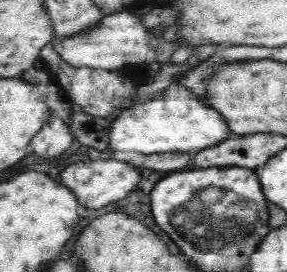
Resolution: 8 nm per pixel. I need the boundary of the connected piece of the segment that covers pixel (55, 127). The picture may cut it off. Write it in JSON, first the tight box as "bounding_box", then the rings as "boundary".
{"bounding_box":[32,108,73,157],"boundary":[[[49,108],[47,120],[42,129],[32,139],[34,153],[44,157],[53,157],[64,153],[70,147],[73,137],[69,125],[60,117],[56,109]]]}

